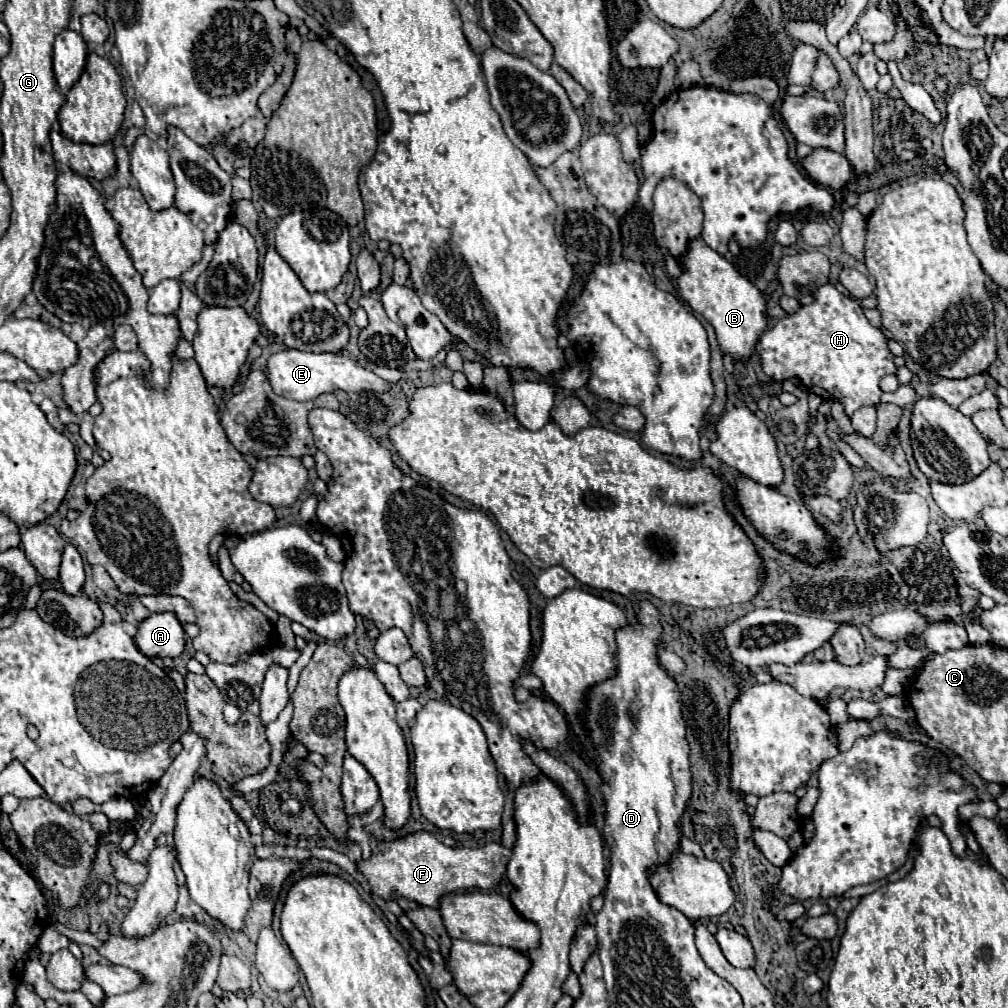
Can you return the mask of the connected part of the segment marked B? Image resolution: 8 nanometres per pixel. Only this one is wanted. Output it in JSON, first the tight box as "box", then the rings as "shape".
{"box":[676,237,768,363],"shape":[[[700,237],[690,241],[688,253],[680,259],[680,265],[682,275],[676,279],[676,283],[682,299],[714,327],[722,353],[744,363],[754,353],[760,333],[764,333],[768,327],[766,299],[746,277],[734,269],[732,263],[710,249]]]}

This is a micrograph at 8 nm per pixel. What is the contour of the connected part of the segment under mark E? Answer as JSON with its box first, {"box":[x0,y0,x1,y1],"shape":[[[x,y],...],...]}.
{"box":[266,349,390,401],"shape":[[[286,349],[270,355],[266,363],[266,375],[272,383],[276,395],[294,399],[294,401],[312,401],[322,393],[332,393],[336,389],[344,391],[388,391],[390,383],[356,365],[346,353],[308,353],[298,349]]]}

